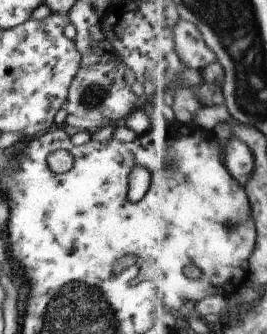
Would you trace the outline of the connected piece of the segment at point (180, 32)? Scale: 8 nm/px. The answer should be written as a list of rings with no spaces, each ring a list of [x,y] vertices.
[[[182,20],[175,29],[177,50],[191,71],[200,73],[219,62],[219,56],[207,44],[203,32],[194,22]]]

